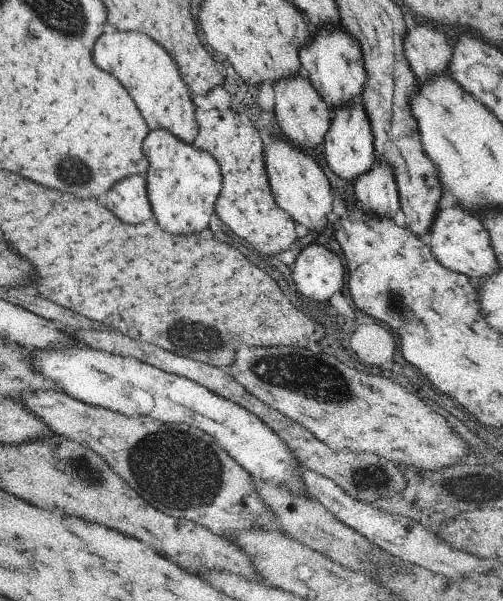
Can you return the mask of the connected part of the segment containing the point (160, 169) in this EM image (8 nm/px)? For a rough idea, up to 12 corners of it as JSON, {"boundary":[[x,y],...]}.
{"boundary":[[161,128],[142,150],[146,196],[171,235],[207,228],[215,159]]}

